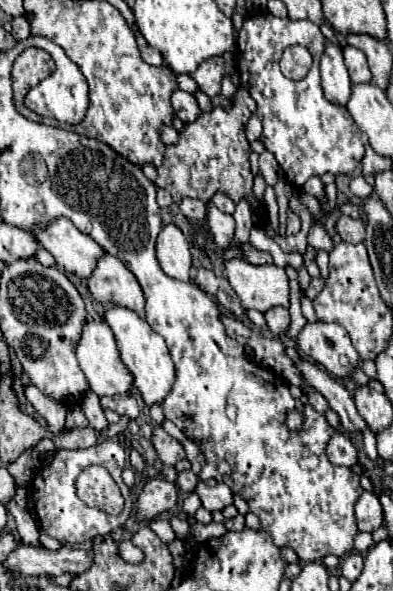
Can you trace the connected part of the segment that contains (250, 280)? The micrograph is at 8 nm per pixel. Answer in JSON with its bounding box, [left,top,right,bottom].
[225,258,289,312]

